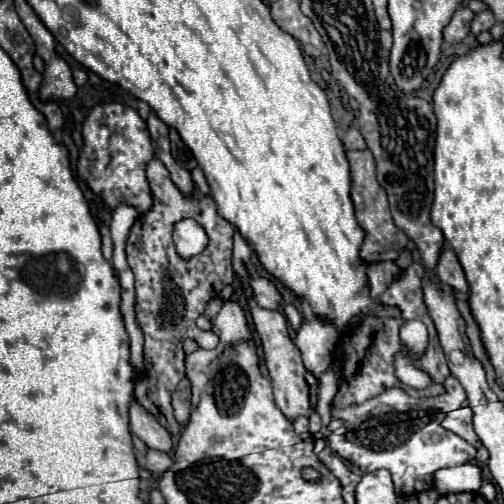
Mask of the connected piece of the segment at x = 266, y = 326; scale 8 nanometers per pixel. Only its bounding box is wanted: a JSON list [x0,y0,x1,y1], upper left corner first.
[249,301,319,421]

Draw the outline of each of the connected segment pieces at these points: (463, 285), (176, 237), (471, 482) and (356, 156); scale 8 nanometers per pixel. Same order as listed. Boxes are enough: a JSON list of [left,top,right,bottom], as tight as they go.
[[437,249,469,291],[173,219,207,259],[433,463,481,495],[347,149,407,263]]

